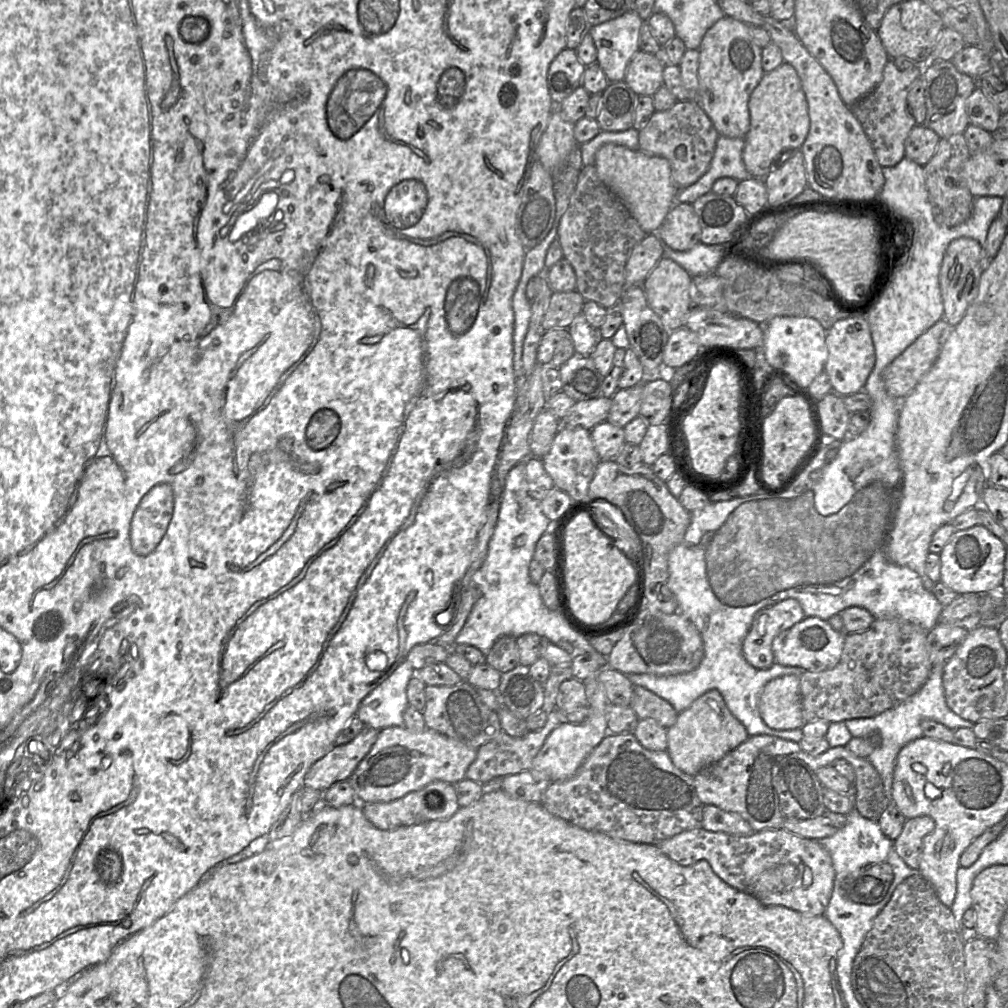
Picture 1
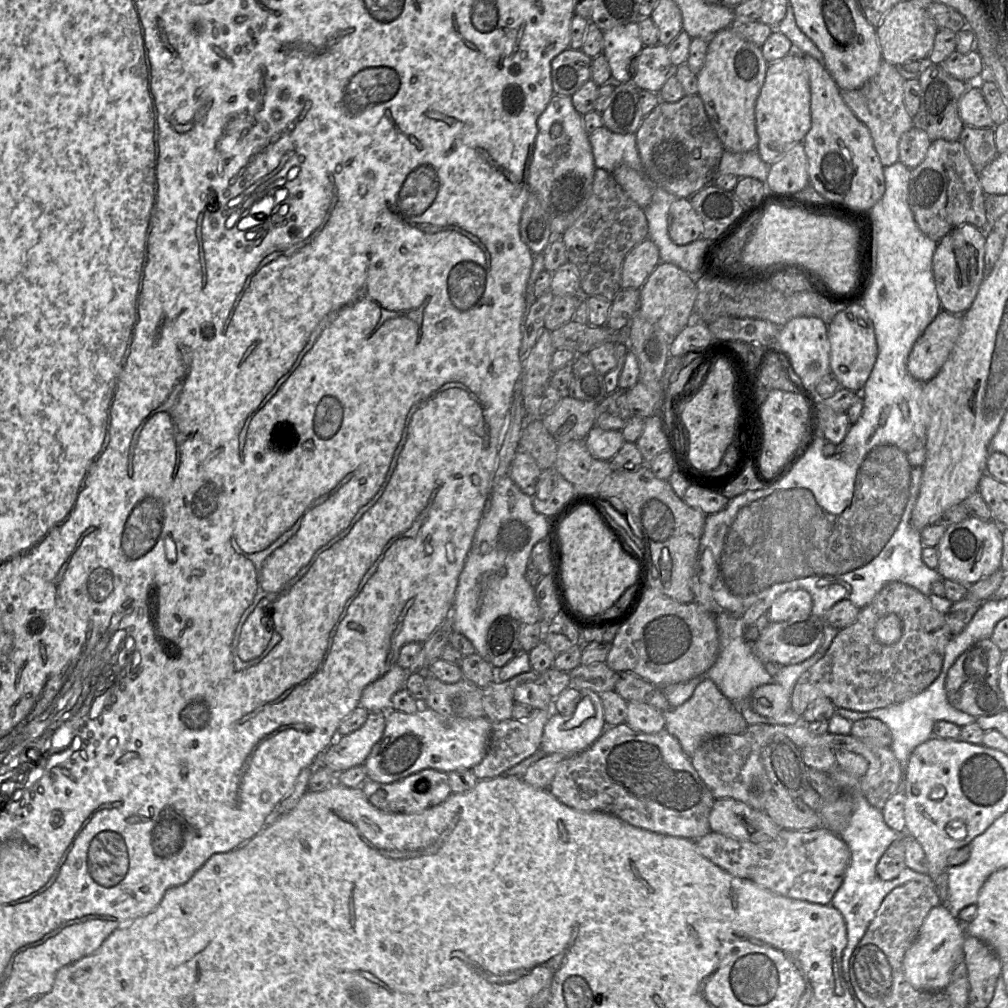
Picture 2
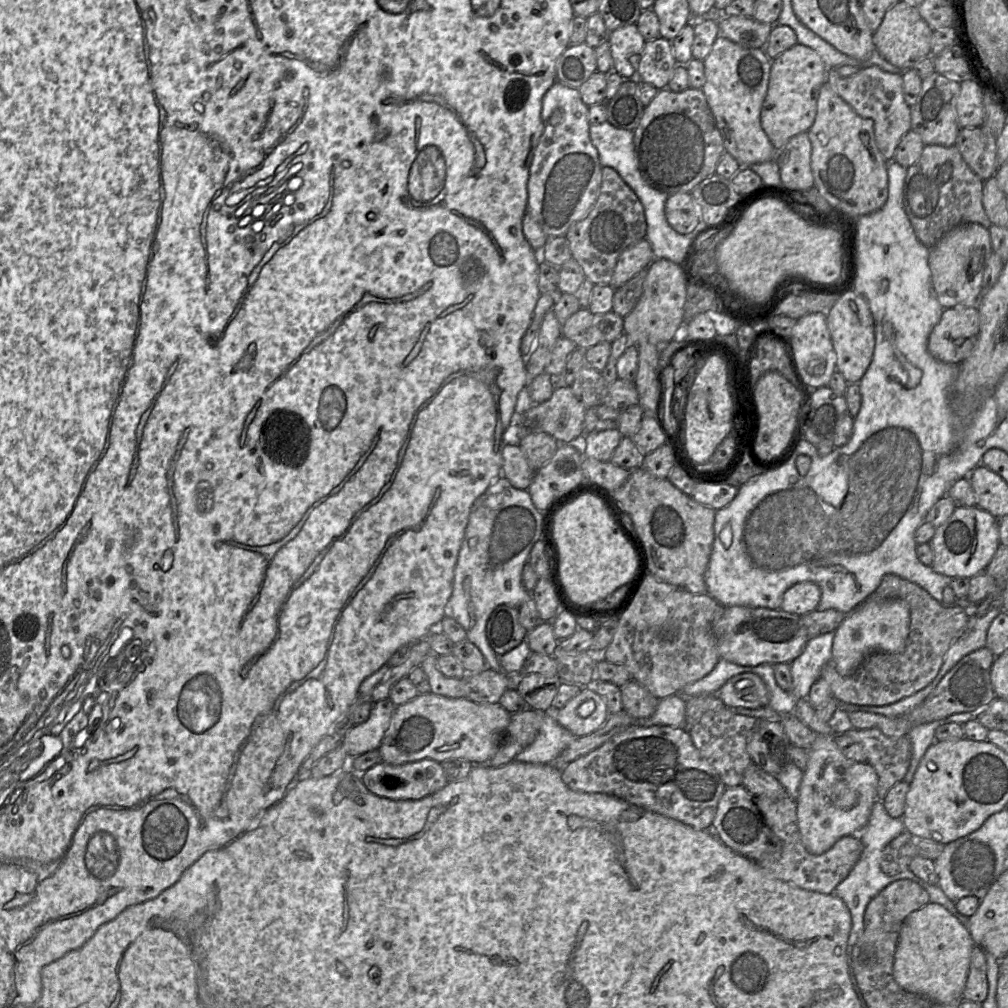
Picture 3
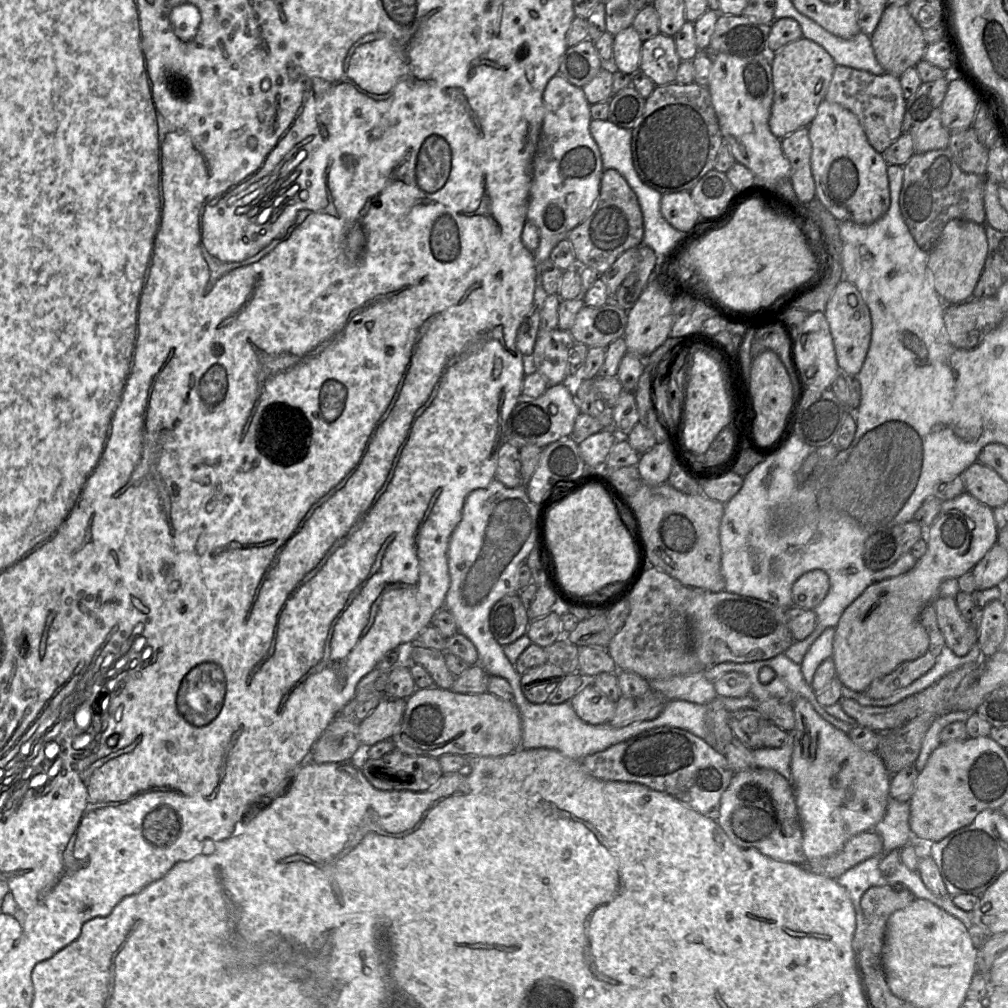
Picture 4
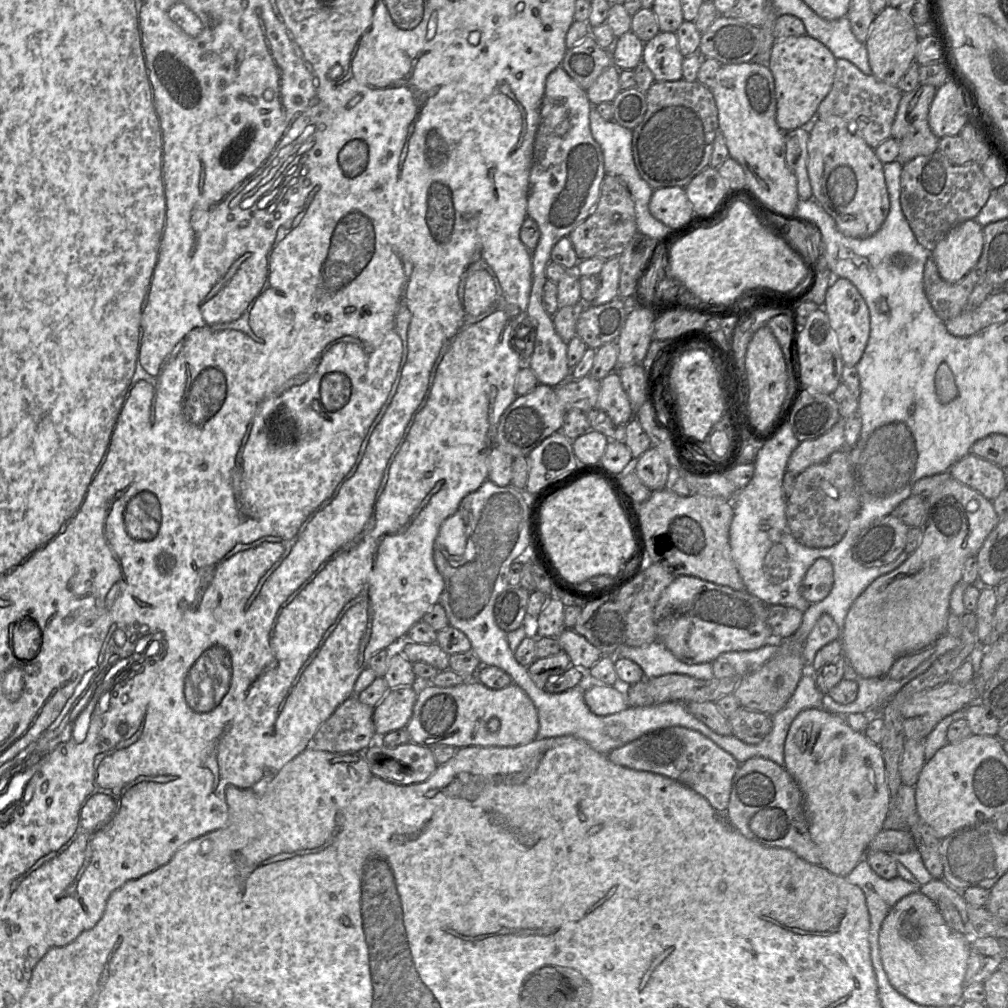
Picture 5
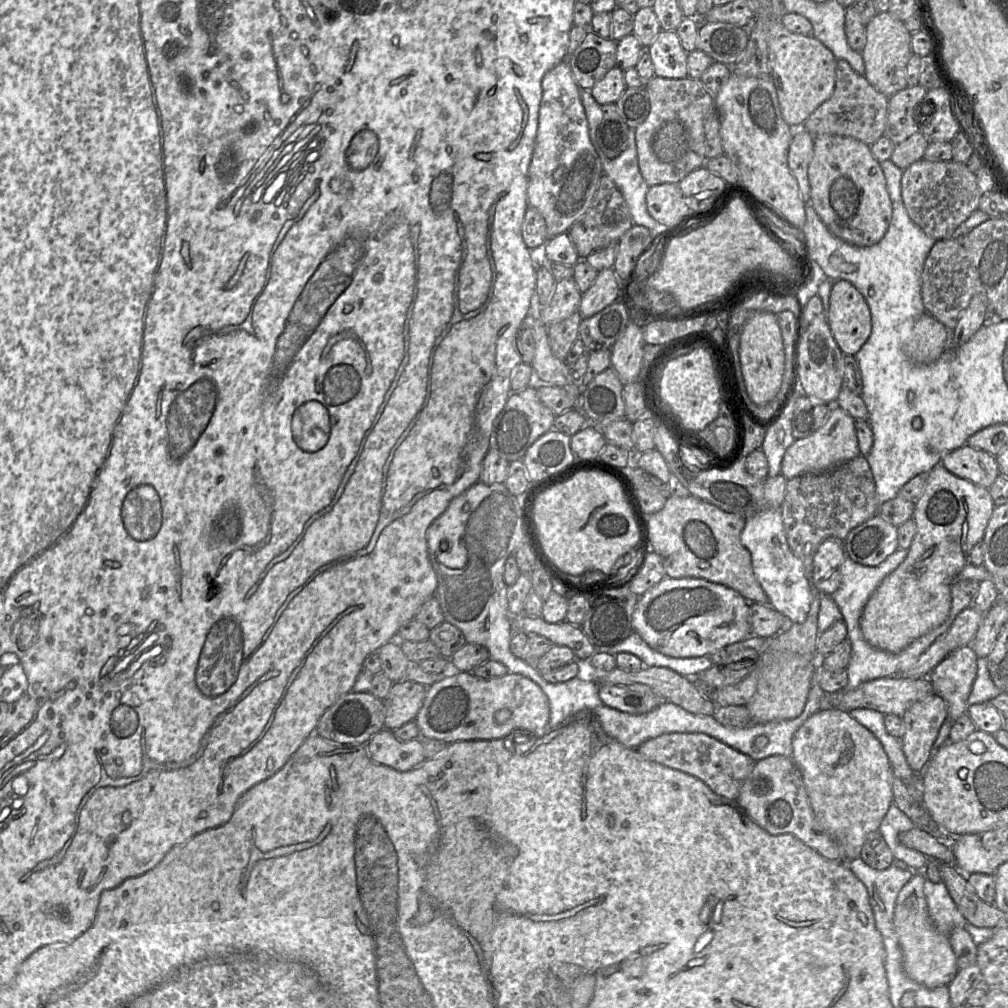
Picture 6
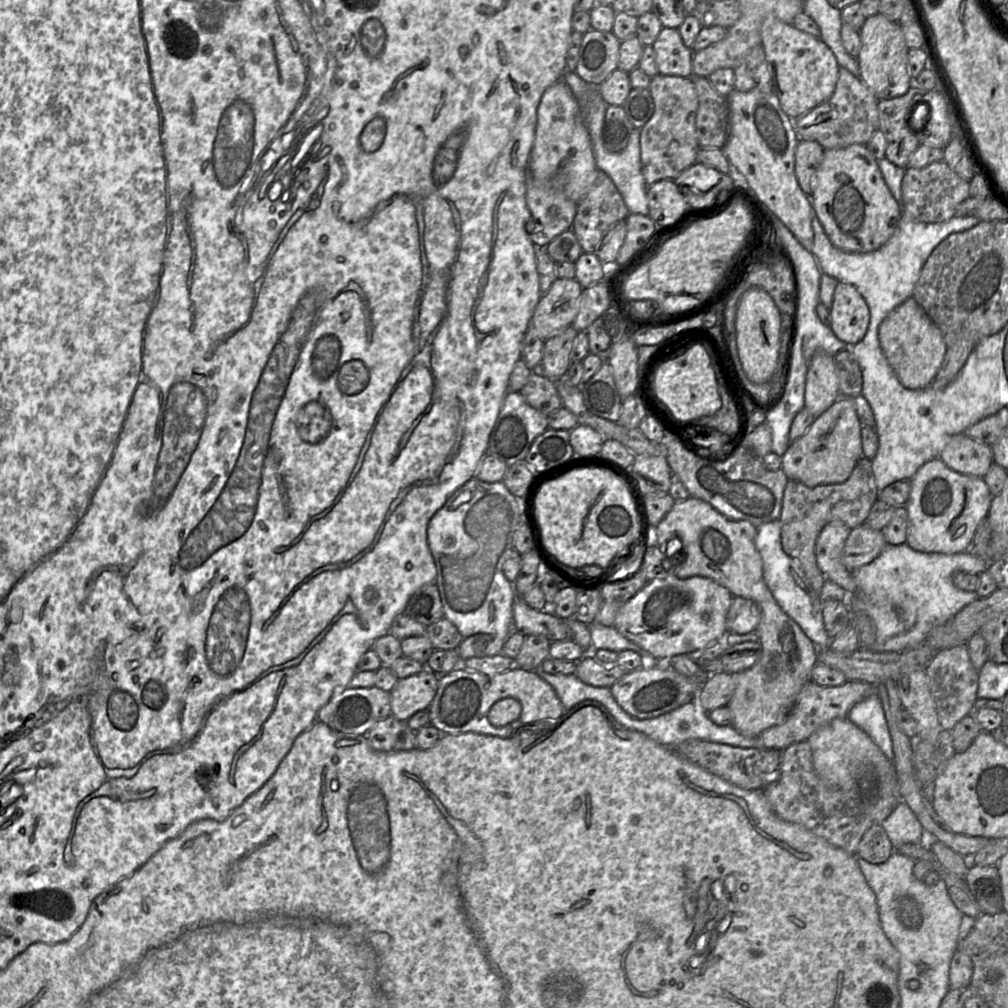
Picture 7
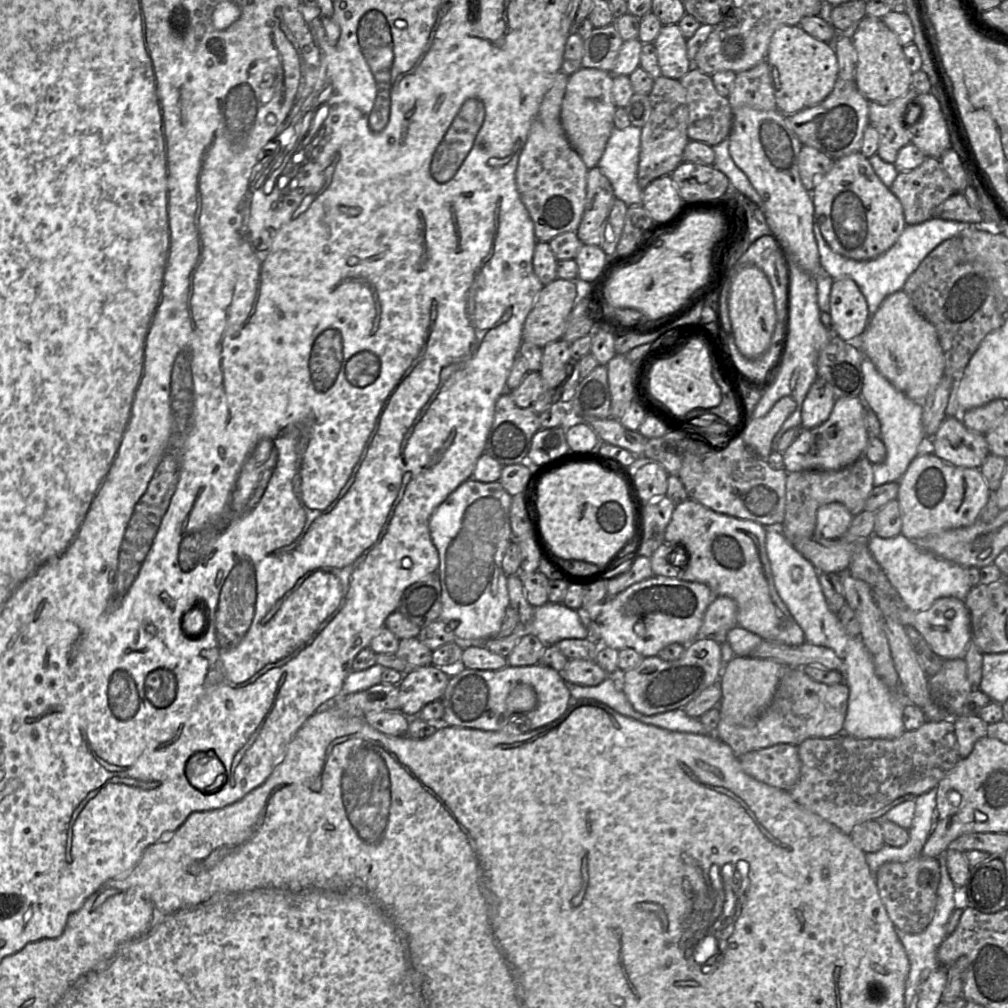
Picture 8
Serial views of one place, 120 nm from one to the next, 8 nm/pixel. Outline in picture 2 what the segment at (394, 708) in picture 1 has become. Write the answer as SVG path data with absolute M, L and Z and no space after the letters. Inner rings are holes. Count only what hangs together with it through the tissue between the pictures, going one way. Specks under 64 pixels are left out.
M395 663L384 675L365 687L360 705L372 711L393 711L393 695L404 688L408 671Z

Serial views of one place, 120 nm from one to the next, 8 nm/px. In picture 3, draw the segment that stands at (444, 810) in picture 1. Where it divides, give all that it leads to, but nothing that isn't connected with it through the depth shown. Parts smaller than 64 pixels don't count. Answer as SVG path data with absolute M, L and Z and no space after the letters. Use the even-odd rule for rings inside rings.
M432 759L403 765L380 762L360 775L363 784L371 793L391 800L420 800L436 793L448 783L441 763Z

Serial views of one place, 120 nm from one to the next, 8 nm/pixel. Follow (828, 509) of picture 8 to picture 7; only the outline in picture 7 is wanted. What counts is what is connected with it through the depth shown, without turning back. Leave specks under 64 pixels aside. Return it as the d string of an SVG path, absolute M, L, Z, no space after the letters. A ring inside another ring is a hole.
M839 520L828 523L816 541L816 561L825 579L841 586L848 594L857 594L851 570L842 562L843 548L851 530Z

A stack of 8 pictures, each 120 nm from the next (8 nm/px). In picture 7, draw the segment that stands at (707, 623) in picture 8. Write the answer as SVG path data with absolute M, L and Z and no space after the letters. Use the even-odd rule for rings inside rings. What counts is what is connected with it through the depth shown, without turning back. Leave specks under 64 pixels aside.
M733 596L726 617L728 633L748 634L754 632L761 619L759 605L749 599Z

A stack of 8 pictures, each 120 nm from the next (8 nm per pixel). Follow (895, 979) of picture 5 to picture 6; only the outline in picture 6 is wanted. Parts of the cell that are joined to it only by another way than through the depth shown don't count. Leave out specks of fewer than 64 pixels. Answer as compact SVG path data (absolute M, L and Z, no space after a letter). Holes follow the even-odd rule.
M915 872L898 894L894 910L894 928L903 954L907 976L928 988L949 985L958 973L958 966L949 935L939 931L932 922L924 894L926 877Z

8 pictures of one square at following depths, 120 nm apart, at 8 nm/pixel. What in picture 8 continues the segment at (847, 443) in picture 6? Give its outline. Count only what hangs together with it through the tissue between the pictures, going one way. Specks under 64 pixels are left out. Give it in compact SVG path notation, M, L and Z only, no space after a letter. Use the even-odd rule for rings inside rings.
M861 397L836 399L829 418L815 428L802 429L795 441L783 452L784 469L788 473L804 470L837 471L864 456L869 438L866 408Z

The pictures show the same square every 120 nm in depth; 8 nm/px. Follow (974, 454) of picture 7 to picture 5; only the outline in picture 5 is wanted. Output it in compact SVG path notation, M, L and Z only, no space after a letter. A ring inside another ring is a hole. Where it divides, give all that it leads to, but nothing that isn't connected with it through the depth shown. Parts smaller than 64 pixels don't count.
M972 452L957 461L948 472L991 501L1007 488L1005 469Z

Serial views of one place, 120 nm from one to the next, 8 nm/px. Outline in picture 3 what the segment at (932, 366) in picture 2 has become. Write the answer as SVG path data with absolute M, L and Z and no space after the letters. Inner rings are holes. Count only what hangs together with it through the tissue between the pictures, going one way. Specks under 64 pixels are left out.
M977 306L946 308L928 337L928 352L941 362L959 364L975 347L979 330Z

